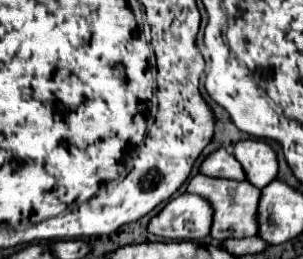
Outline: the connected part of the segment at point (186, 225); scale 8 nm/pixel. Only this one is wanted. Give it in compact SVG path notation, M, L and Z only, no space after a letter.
M182 193L166 203L148 223L148 233L172 241L198 241L208 237L212 207L206 199Z

